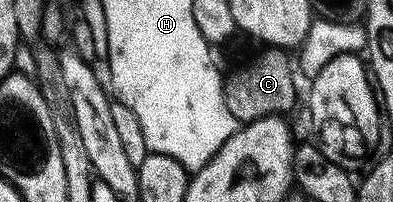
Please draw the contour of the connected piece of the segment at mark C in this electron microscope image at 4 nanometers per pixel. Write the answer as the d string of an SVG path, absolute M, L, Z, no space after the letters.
M264 49L263 53L255 57L250 64L241 67L230 77L226 77L223 84L224 102L227 110L238 123L246 124L273 115L286 115L295 106L297 90L295 88L295 68L291 66L290 56L284 49Z

